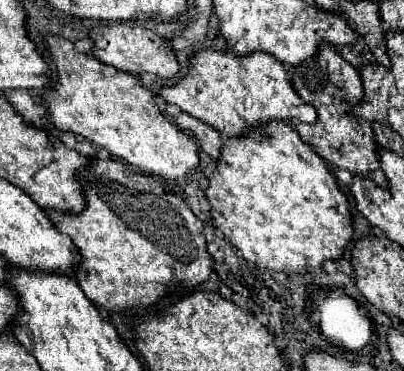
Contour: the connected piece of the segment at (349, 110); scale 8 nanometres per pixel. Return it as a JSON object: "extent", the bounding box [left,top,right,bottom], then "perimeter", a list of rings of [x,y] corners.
{"extent":[292,44,380,176],"perimeter":[[[330,44],[320,50],[320,60],[306,60],[302,68],[292,68],[292,84],[302,100],[310,102],[318,110],[316,124],[294,122],[300,138],[314,146],[314,150],[332,166],[344,168],[354,176],[370,176],[370,164],[380,164],[378,146],[372,124],[356,116],[356,108],[364,98],[360,72],[348,64]]]}

